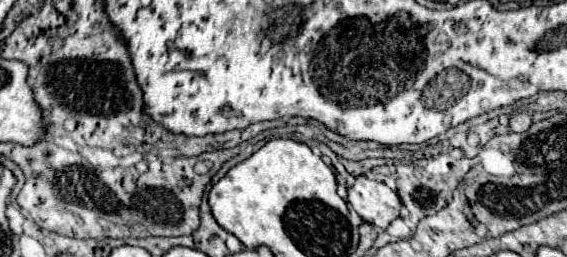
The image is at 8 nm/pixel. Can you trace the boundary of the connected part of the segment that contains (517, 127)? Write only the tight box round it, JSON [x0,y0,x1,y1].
[509,113,533,133]

